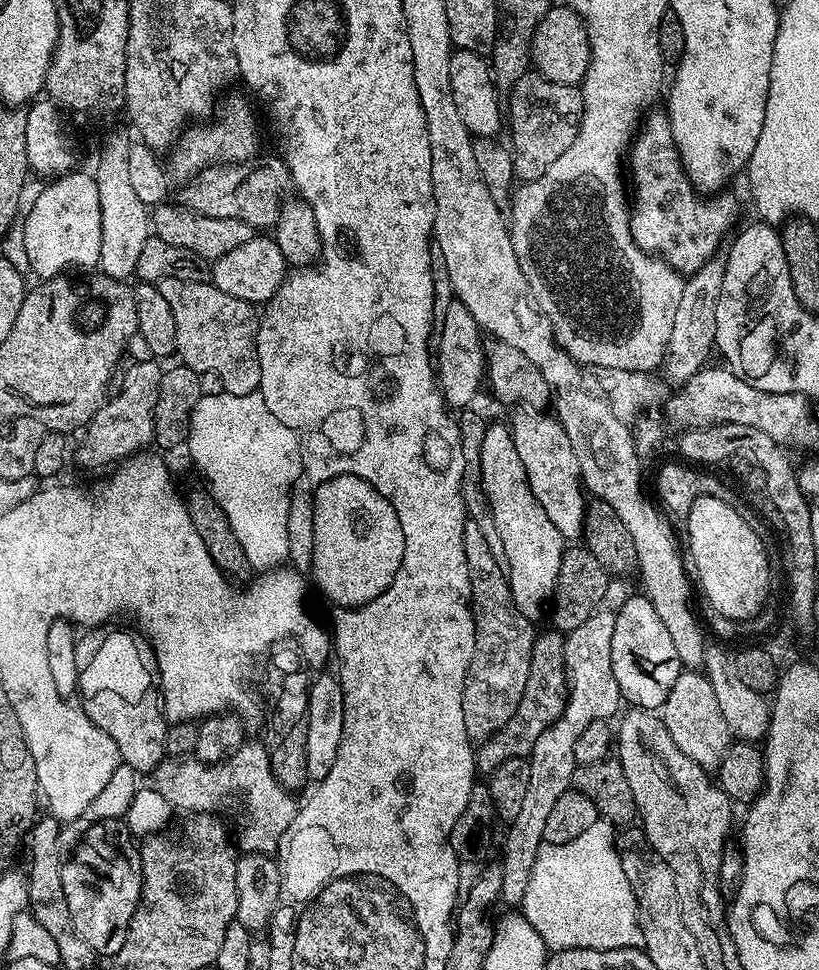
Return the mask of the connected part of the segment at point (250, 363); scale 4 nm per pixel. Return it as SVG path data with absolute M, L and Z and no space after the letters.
M162 278L158 287L174 316L175 355L179 363L195 372L217 376L219 387L232 396L257 391L260 387L260 363L256 353L257 309L242 298L234 298L234 294L218 290L211 282Z

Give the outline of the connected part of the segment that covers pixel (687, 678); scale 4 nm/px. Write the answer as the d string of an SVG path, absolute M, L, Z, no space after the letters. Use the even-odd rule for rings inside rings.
M696 670L681 671L660 709L660 717L666 726L667 733L673 738L674 744L688 758L698 762L705 770L714 770L719 767L725 750L732 742L732 735L726 726L722 710L715 701L714 690L711 689L707 676Z

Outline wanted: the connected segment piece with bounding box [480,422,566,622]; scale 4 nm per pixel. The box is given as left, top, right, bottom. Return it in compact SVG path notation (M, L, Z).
M489 423L486 438L482 438L480 481L494 514L494 526L498 526L502 547L506 549L506 575L514 602L528 620L539 621L543 612L545 615L552 593L556 591L566 541L562 534L558 534L554 522L550 522L546 510L542 510L542 502L534 498L522 458L518 458L518 450L512 441L512 429L507 423Z

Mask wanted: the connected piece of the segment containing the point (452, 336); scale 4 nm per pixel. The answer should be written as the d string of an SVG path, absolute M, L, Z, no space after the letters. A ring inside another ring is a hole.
M459 302L452 303L450 310L446 310L446 318L439 321L438 335L434 340L434 371L440 395L452 410L467 409L480 384L482 388L485 383L482 333L478 322L474 322L474 314L470 314L470 310L466 310L466 306Z

